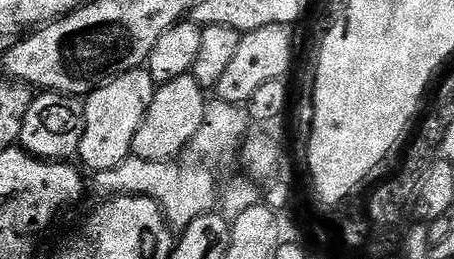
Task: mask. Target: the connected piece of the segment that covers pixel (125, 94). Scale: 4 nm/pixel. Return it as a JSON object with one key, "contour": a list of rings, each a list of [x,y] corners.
{"contour":[[[146,68],[130,70],[112,78],[110,82],[98,86],[93,93],[86,95],[85,132],[81,136],[78,161],[83,161],[91,172],[117,168],[132,155],[133,136],[141,128],[141,120],[149,108],[157,89]]]}

